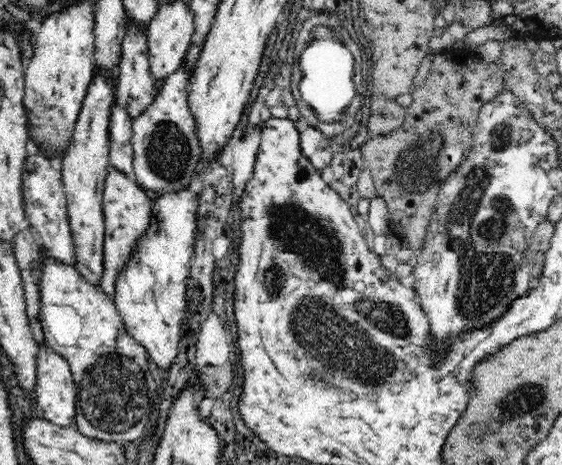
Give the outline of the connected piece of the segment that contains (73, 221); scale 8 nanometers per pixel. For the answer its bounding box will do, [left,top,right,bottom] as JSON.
[59,72,115,289]

